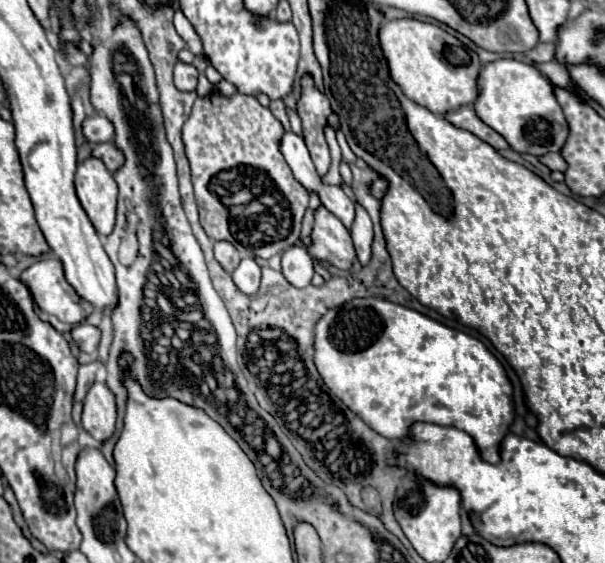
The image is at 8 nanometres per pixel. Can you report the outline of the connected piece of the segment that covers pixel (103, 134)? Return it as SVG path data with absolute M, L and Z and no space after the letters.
M97 113L93 117L87 117L87 121L83 123L83 133L85 133L85 139L95 145L95 143L113 141L115 127L113 127L113 123L105 115Z

